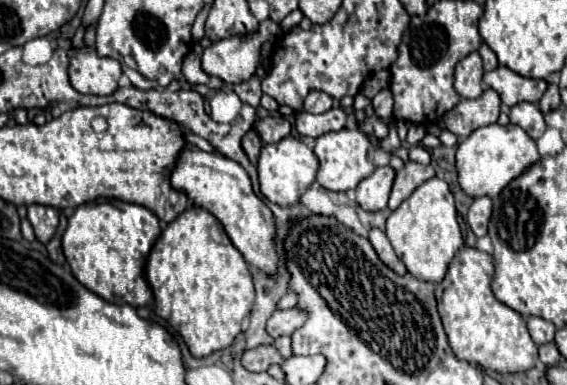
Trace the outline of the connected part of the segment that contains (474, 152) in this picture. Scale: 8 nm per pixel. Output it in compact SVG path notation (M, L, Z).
M489 124L477 128L473 134L463 138L457 146L457 156L455 156L455 166L457 166L457 180L461 190L471 196L471 198L497 198L501 190L517 178L523 170L527 170L531 164L539 160L539 152L535 142L527 136L525 130L521 130L515 124Z

